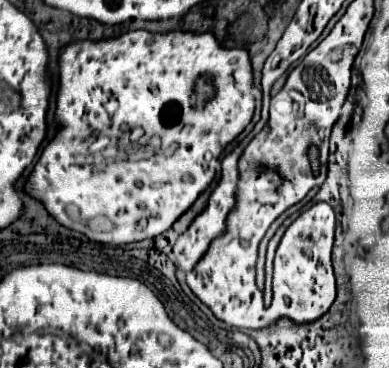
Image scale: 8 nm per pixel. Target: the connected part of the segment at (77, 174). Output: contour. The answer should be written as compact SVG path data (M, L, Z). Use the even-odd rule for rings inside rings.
M136 30L102 42L74 42L60 50L60 90L56 108L60 132L50 144L46 144L30 174L26 190L34 198L42 200L46 210L56 216L60 224L86 234L94 242L118 246L154 238L166 232L212 184L222 150L250 124L254 102L252 64L248 52L242 48L220 48L212 34ZM234 60L238 62L238 70L228 70L226 66ZM200 76L212 80L214 86L214 94L204 100L202 108L194 102L194 88ZM112 98L118 102L118 114L108 114L104 108L104 104ZM120 124L142 126L144 136L130 146L112 144L106 150L92 154L90 146L100 140L100 136L108 134L110 128L118 128Z

